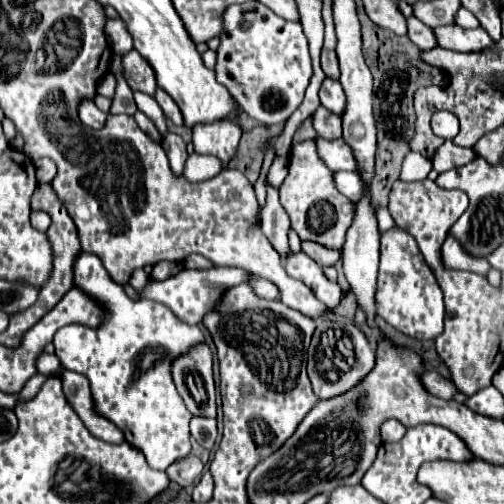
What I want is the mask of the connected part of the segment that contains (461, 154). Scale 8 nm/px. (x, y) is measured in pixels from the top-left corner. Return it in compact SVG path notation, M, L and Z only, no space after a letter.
M447 141L435 151L431 161L433 161L433 169L437 173L443 173L443 171L451 171L451 169L457 169L457 167L463 167L463 165L471 163L475 157L477 157L477 153L473 149L457 147L451 141Z

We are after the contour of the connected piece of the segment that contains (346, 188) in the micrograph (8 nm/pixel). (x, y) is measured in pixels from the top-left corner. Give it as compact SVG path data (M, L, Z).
M347 171L335 173L335 185L353 203L361 201L361 197L365 197L365 193L367 193L367 185L365 185L365 181L361 181L359 173L347 173Z

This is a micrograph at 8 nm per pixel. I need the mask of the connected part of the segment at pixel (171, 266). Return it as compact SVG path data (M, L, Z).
M161 261L161 263L157 263L157 265L153 267L151 277L153 277L153 279L157 279L157 281L163 281L163 279L167 279L167 277L175 275L175 273L177 273L177 271L181 271L181 269L183 269L183 265L181 265L181 263Z

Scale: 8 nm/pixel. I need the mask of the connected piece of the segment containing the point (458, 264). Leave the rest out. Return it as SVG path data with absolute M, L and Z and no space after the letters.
M453 237L445 239L443 247L441 247L441 261L445 269L455 269L455 271L471 271L477 275L487 275L491 265L487 259L477 259L471 257Z

